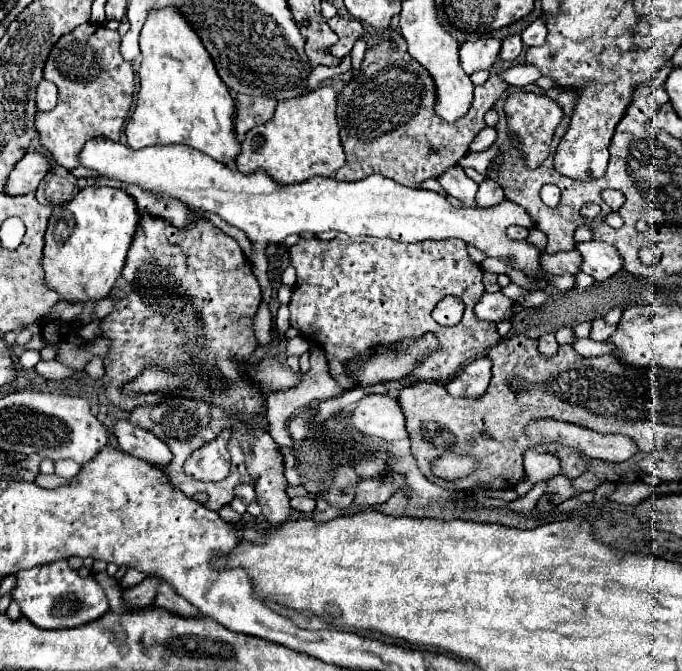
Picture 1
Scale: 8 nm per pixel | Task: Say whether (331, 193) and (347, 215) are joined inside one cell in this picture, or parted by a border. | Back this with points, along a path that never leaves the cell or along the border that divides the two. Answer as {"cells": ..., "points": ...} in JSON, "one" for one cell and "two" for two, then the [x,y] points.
{"cells":"one","points":[[336,204]]}

